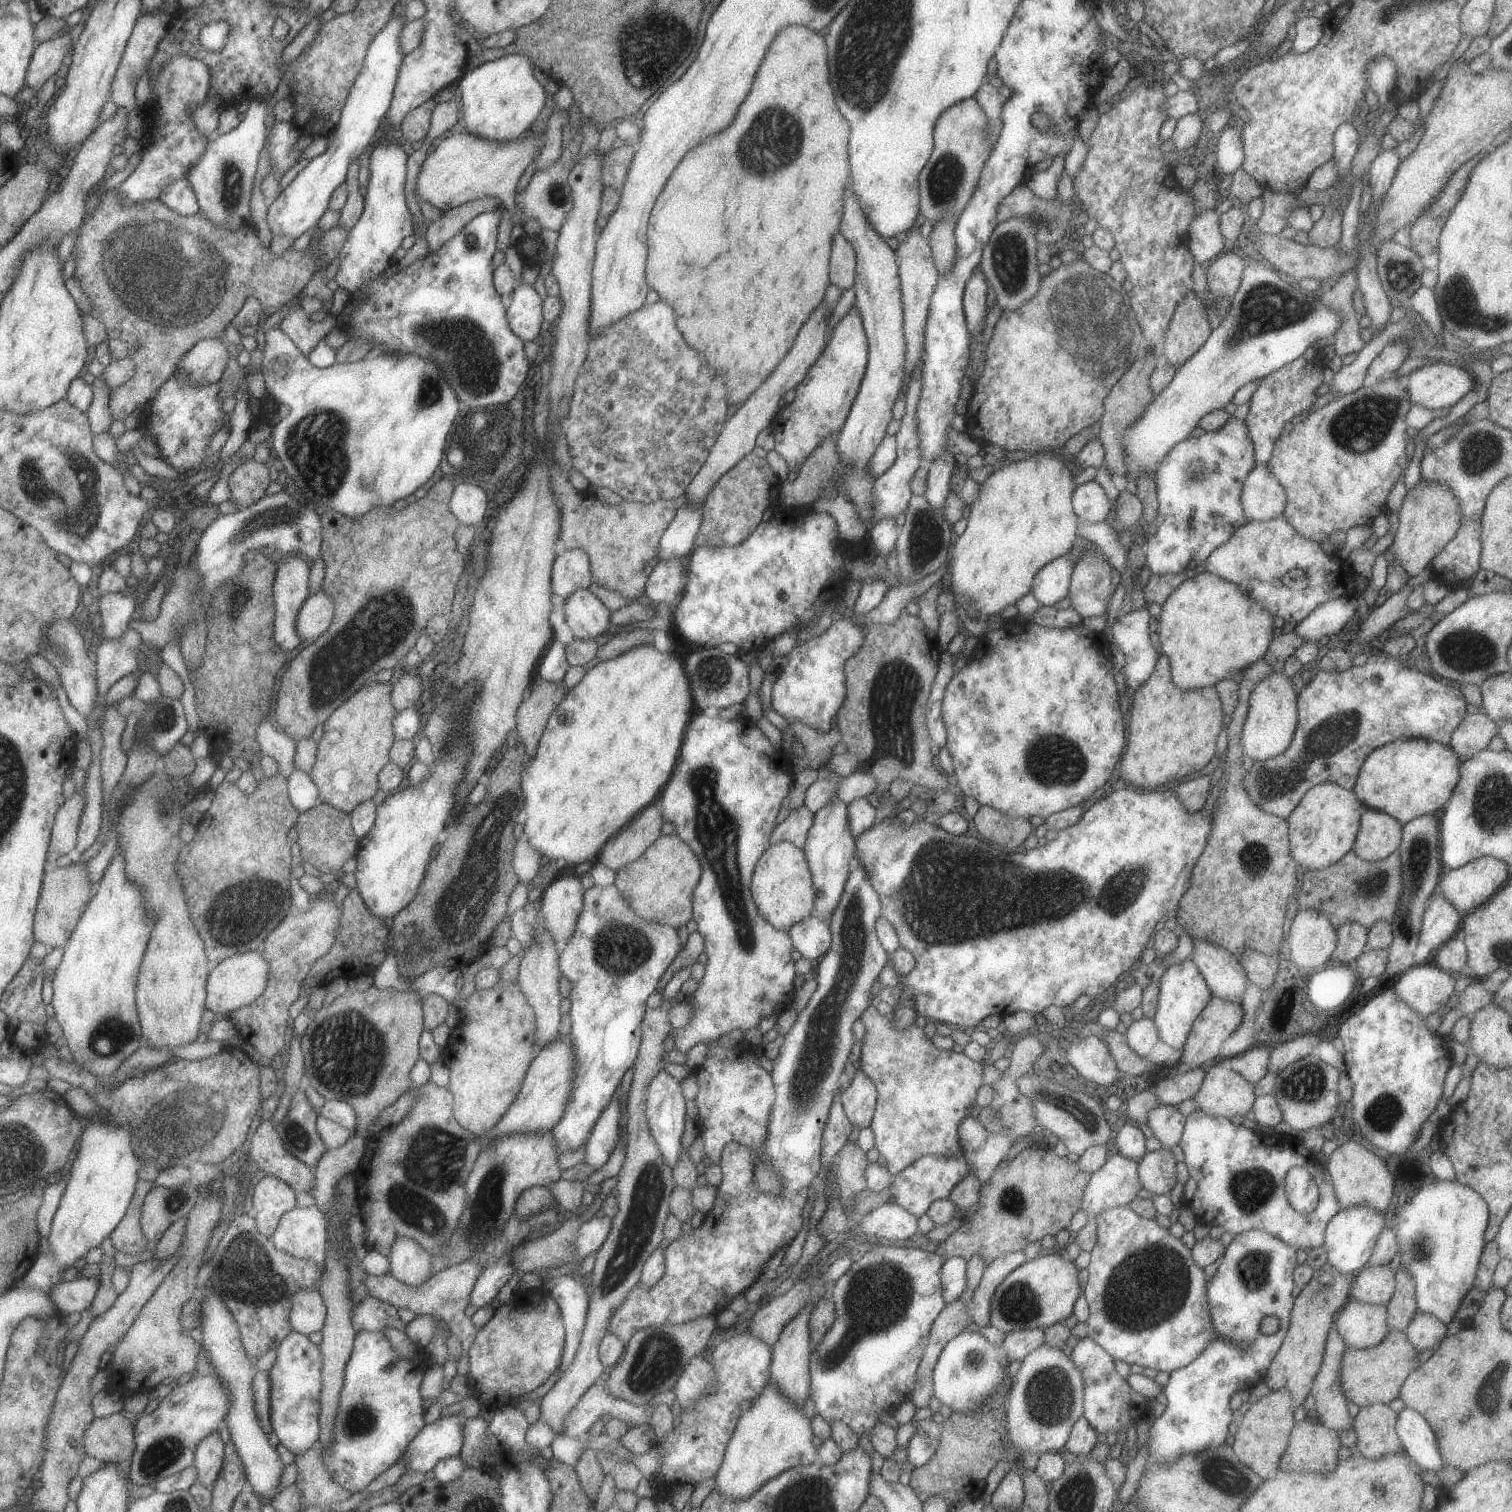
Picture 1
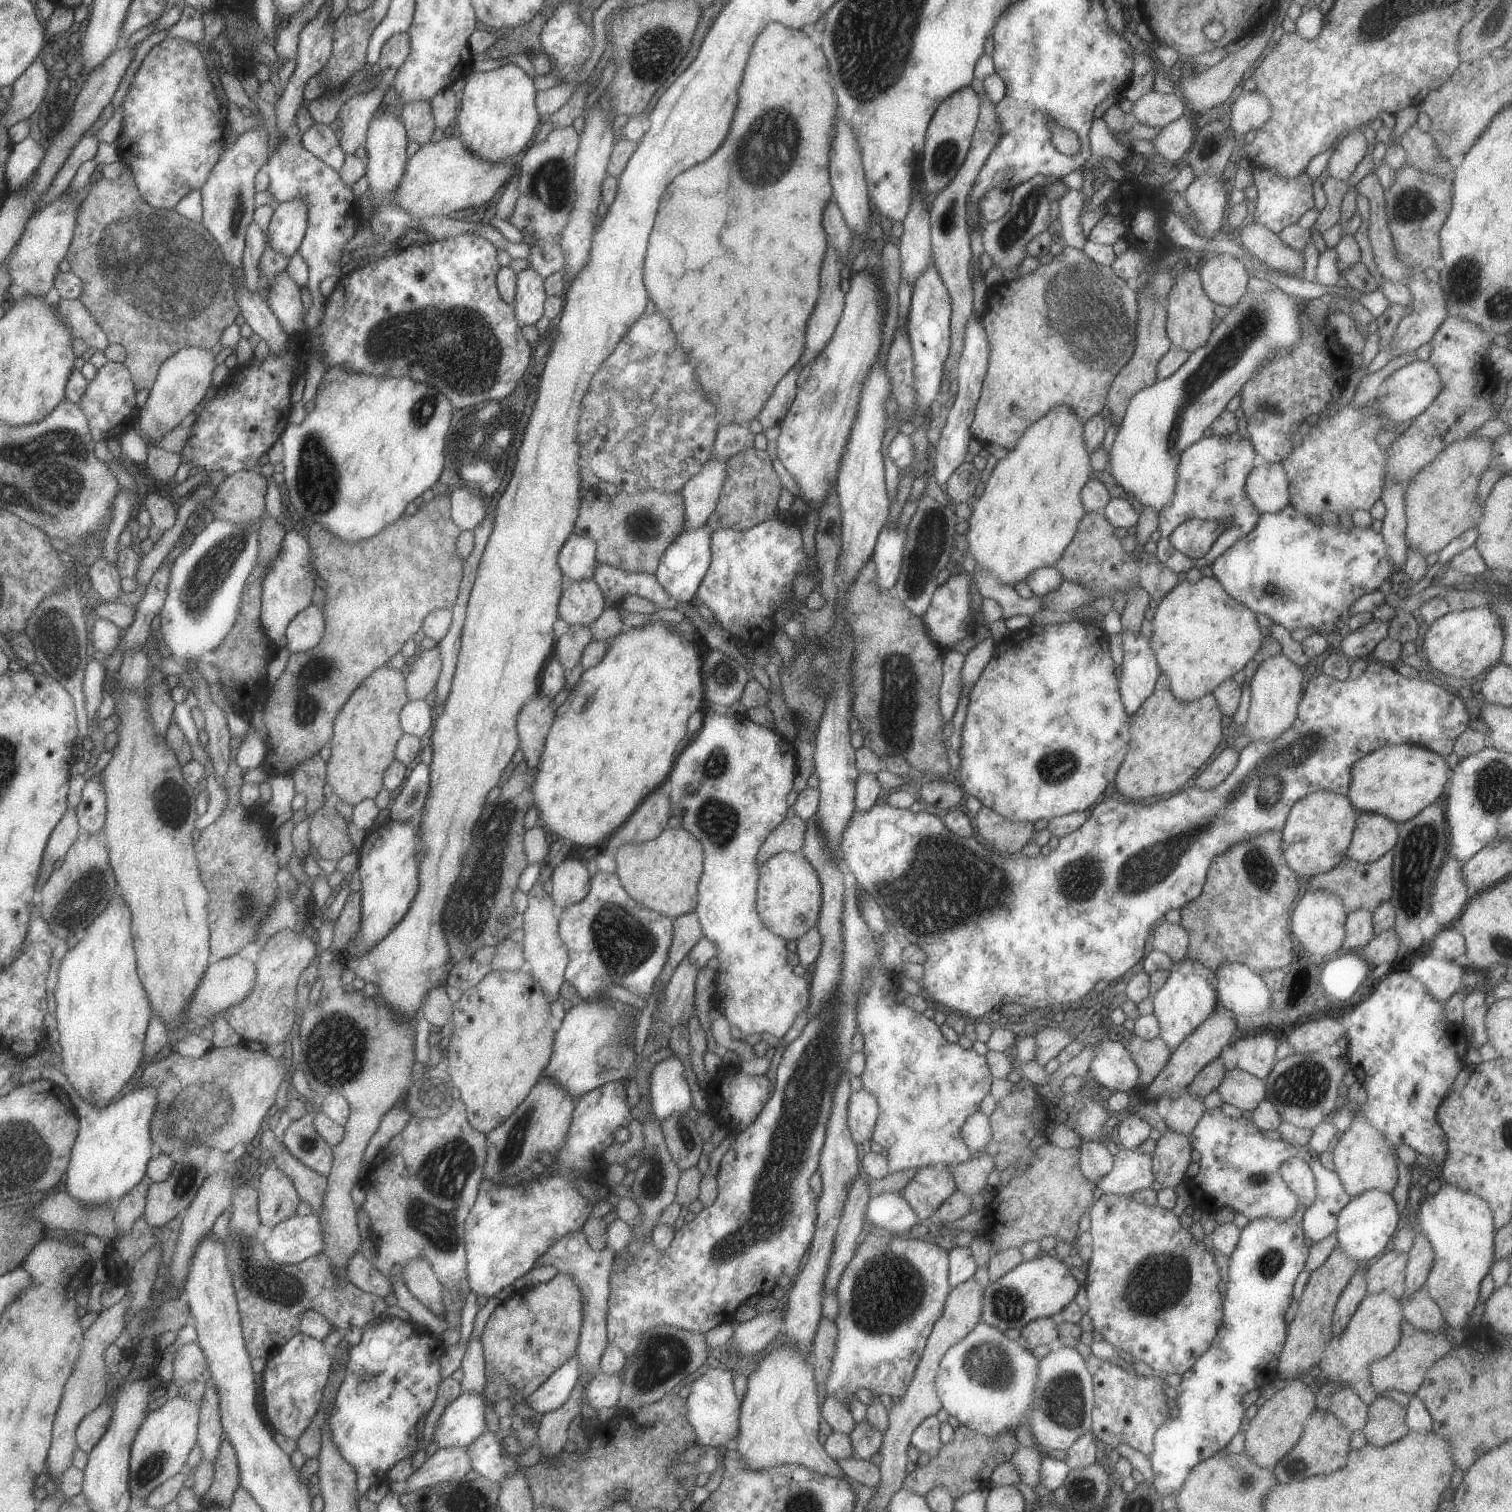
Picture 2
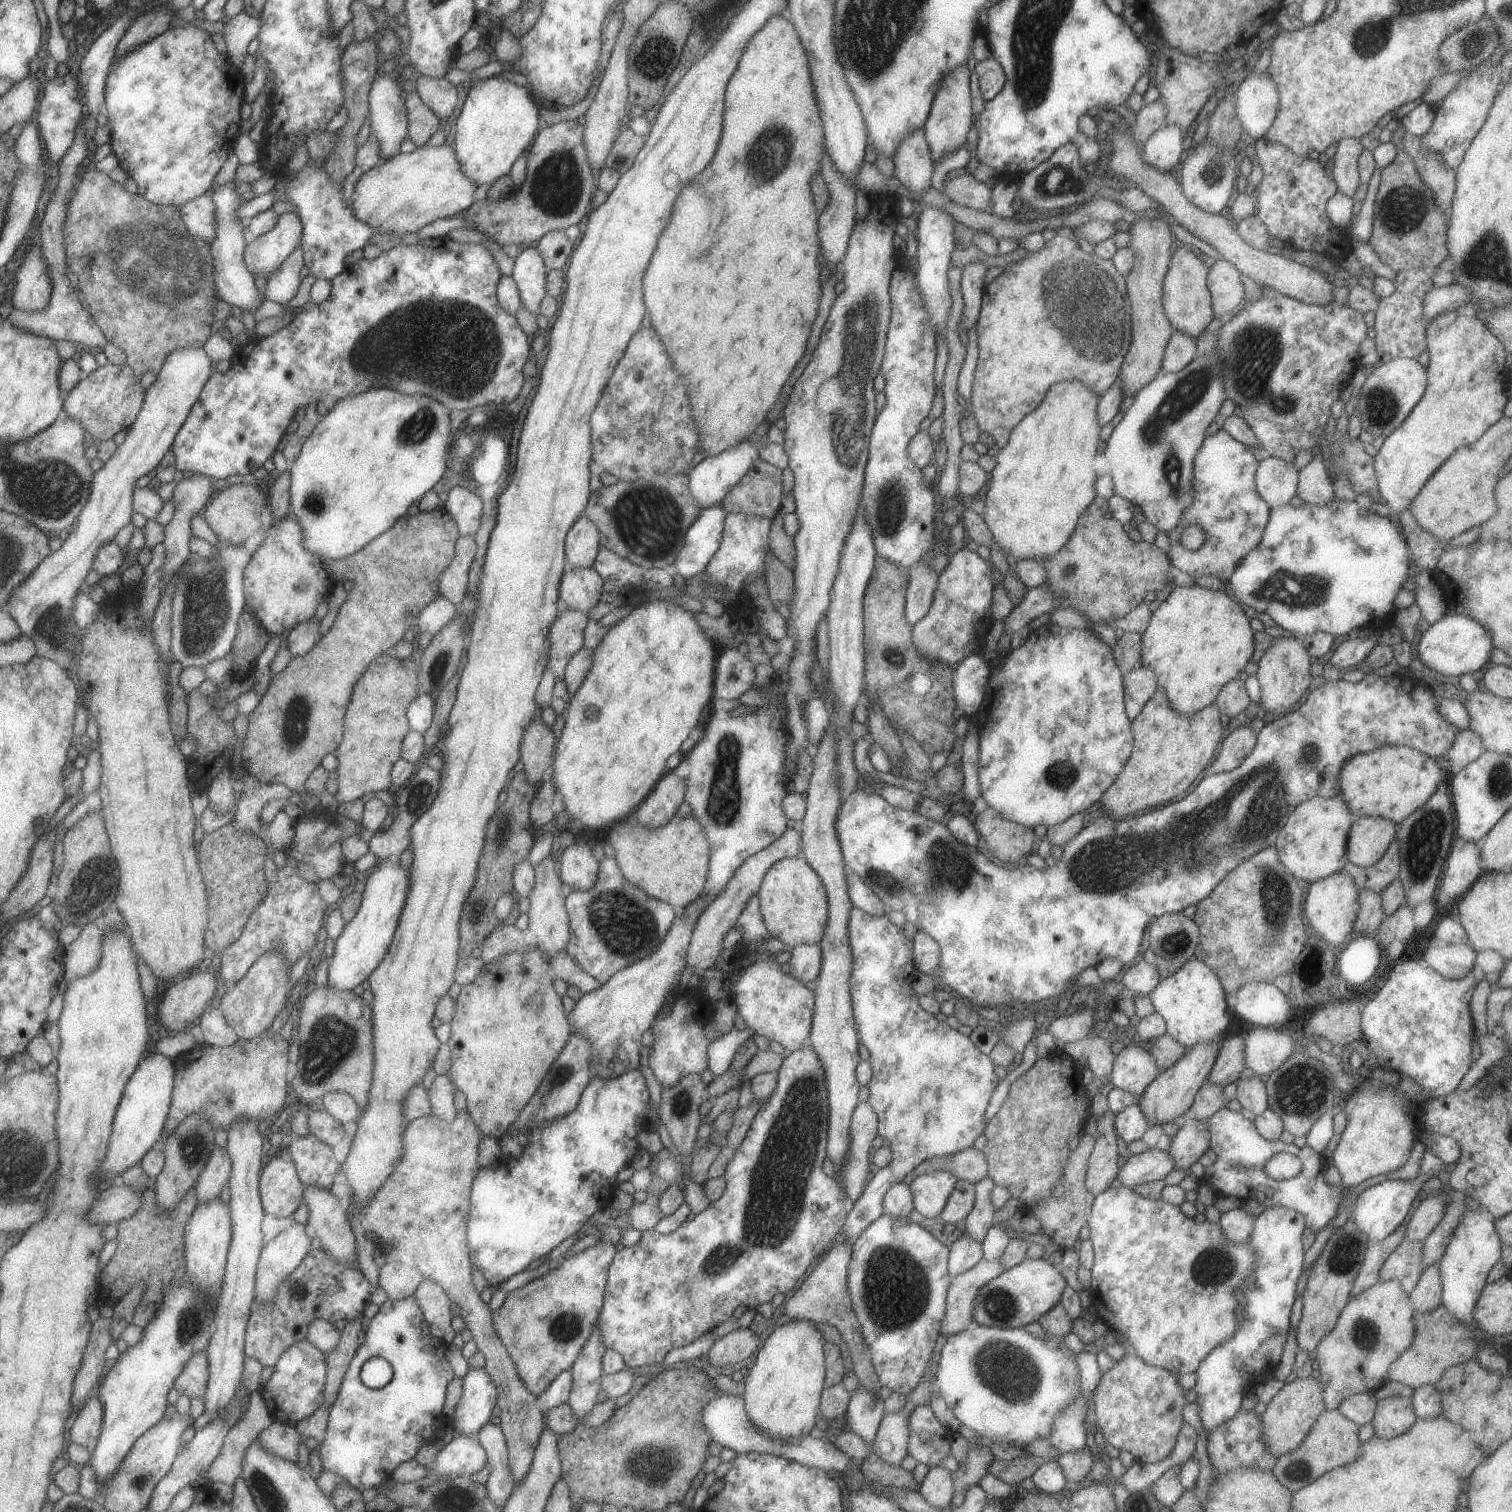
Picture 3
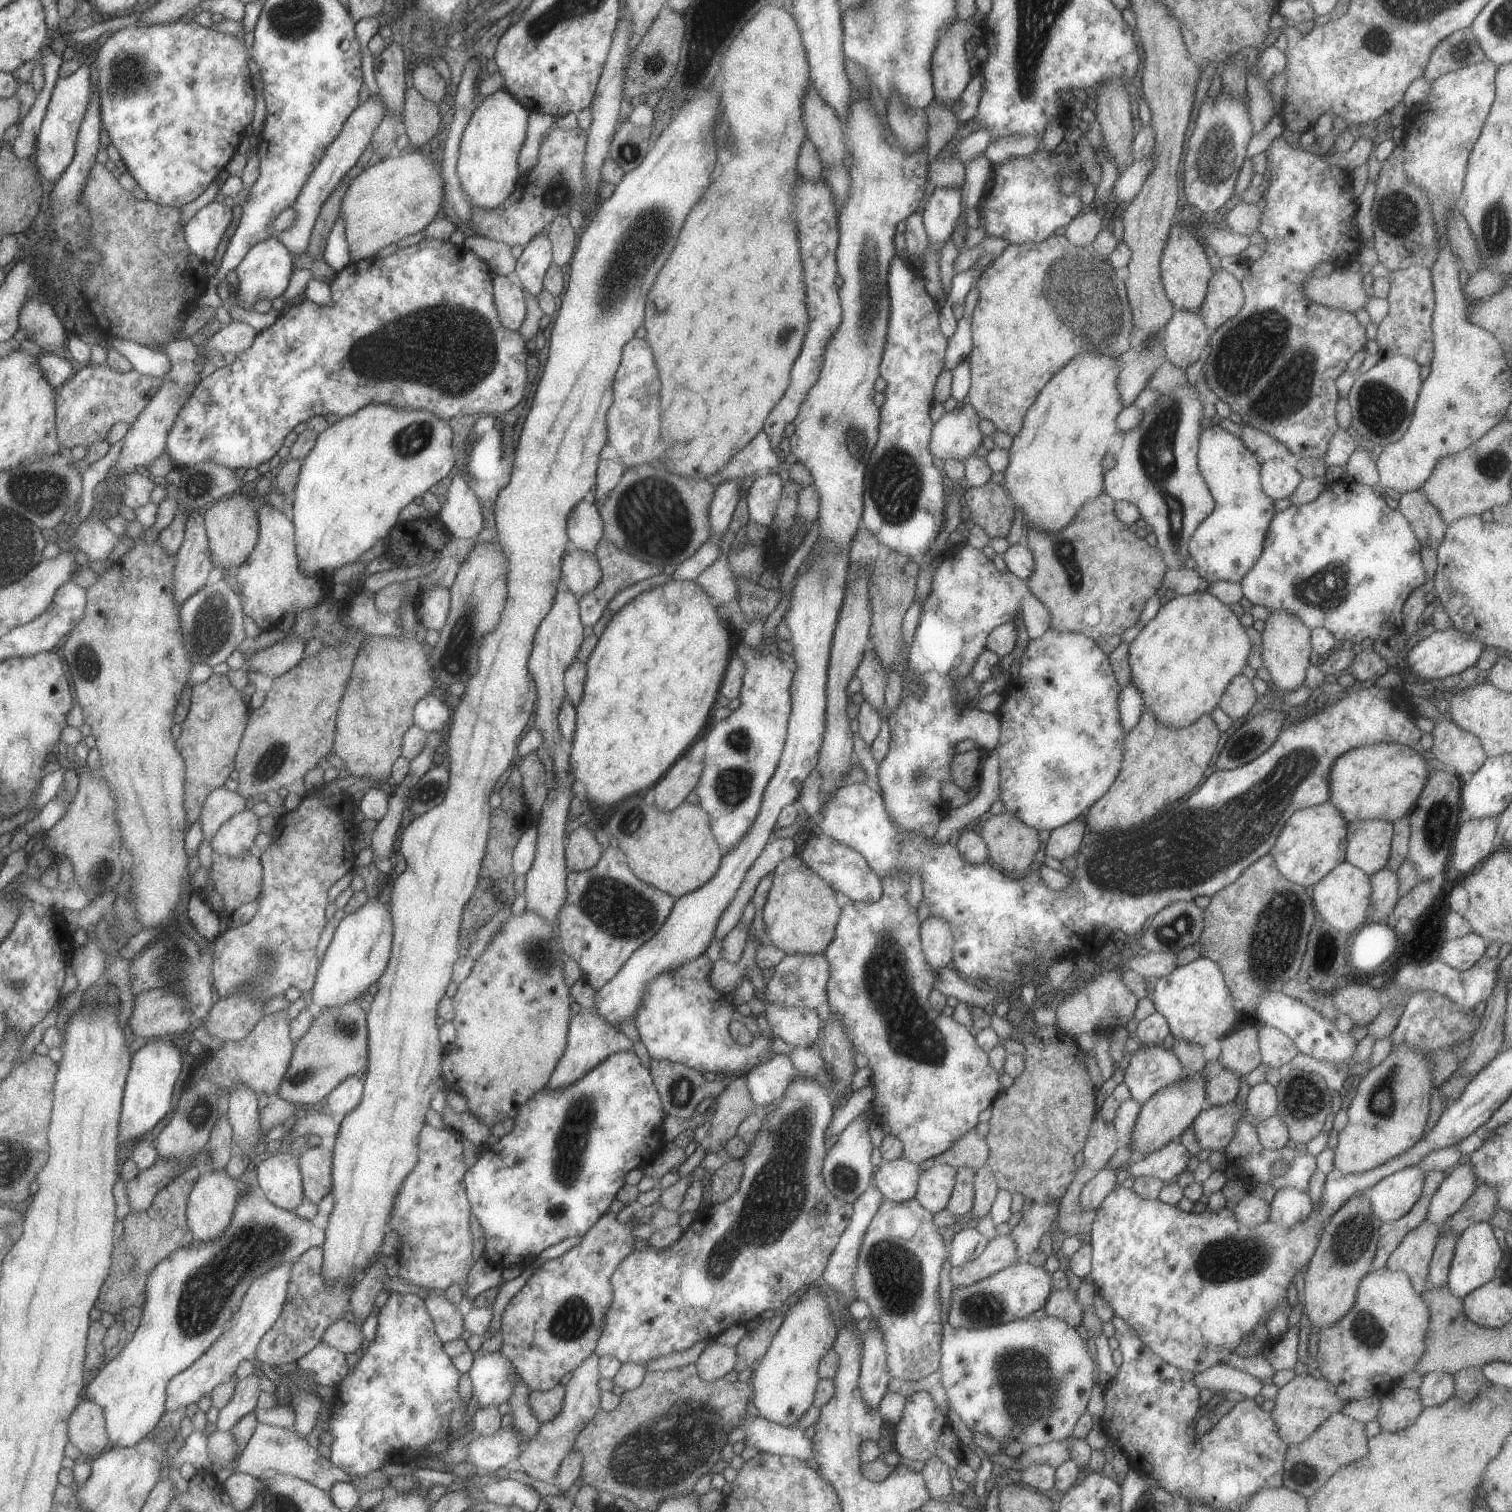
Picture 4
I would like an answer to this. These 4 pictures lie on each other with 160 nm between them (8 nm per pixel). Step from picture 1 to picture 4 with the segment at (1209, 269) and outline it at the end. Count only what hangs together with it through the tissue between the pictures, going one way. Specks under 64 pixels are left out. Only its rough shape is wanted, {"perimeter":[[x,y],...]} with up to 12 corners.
{"perimeter":[[1220,268],[1198,312],[1216,330],[1244,303],[1241,282]]}

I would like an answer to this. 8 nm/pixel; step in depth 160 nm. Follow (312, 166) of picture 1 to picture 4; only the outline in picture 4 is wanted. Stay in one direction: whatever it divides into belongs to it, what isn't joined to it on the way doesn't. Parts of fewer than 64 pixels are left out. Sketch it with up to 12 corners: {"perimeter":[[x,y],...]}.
{"perimeter":[[274,236],[232,274],[238,306],[272,302],[290,288],[293,256]]}

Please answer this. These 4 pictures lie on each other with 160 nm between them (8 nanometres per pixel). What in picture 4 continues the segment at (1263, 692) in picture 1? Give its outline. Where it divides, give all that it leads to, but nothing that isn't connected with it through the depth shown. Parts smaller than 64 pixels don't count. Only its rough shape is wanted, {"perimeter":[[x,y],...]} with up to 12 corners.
{"perimeter":[[1287,610],[1262,632],[1273,696],[1303,684],[1311,630]]}

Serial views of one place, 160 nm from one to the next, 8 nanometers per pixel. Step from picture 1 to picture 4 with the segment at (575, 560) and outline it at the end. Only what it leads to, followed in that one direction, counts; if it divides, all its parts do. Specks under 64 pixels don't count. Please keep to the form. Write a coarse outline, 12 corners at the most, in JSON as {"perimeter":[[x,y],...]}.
{"perimeter":[[586,498],[568,514],[569,542],[594,553],[603,518]]}

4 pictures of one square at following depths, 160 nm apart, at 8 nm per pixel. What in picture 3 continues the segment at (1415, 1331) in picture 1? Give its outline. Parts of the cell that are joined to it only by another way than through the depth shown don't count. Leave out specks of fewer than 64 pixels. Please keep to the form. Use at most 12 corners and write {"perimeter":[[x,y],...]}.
{"perimeter":[[1439,1261],[1427,1266],[1409,1294],[1414,1312],[1443,1304]]}

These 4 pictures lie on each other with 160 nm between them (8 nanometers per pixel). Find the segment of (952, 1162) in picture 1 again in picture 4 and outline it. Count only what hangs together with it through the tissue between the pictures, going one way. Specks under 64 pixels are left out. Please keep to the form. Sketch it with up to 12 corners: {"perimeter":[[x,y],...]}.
{"perimeter":[[953,1166],[921,1172],[916,1200],[932,1214],[947,1208],[956,1179]]}

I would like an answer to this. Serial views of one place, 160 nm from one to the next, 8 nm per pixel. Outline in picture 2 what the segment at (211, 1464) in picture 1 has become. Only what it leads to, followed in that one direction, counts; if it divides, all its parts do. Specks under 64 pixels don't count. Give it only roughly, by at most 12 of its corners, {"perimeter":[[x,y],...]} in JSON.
{"perimeter":[[207,1382],[200,1404],[197,1444],[214,1464],[223,1424],[220,1395]]}

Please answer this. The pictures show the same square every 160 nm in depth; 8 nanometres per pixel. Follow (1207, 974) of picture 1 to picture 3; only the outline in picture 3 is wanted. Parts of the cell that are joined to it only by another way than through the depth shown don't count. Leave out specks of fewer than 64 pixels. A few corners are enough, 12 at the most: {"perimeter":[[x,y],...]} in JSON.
{"perimeter":[[1246,983],[1227,1001],[1255,1026],[1281,1029],[1293,1019],[1273,983]]}

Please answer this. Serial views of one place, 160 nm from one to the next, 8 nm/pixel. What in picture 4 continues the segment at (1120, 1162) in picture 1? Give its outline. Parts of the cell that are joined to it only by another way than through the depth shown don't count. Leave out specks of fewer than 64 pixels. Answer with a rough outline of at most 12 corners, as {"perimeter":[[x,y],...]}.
{"perimeter":[[1178,1139],[1126,1169],[1172,1181],[1186,1169],[1190,1152]]}

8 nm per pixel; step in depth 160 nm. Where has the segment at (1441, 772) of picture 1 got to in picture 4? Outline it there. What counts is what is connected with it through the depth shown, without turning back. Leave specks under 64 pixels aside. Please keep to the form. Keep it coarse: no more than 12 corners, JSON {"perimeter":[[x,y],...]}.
{"perimeter":[[1408,745],[1333,762],[1329,801],[1348,824],[1410,814],[1431,772]]}

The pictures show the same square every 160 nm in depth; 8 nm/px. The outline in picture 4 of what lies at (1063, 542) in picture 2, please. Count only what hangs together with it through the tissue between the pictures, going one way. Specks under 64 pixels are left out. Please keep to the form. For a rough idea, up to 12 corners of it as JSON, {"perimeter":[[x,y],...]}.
{"perimeter":[[1078,354],[1027,410],[1002,485],[1031,527],[1105,490],[1125,407],[1112,355]]}

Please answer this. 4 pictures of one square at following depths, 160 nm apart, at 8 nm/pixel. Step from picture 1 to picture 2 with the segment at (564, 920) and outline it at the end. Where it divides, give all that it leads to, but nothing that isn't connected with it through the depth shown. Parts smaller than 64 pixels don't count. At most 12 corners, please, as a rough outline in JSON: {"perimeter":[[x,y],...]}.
{"perimeter":[[567,858],[548,873],[557,914],[584,900],[591,878]]}

